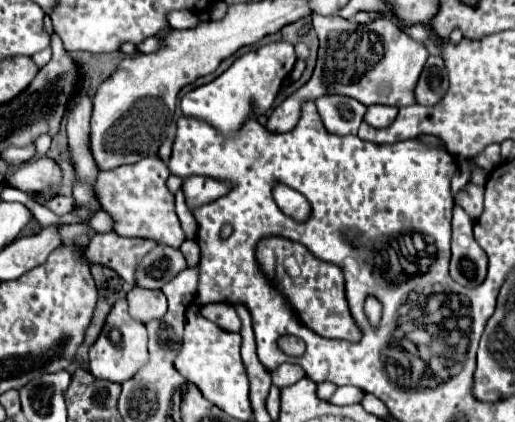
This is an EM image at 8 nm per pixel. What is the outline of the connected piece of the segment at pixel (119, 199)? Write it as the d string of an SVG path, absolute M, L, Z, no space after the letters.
M149 156L135 164L99 172L99 184L95 184L95 188L103 210L115 216L115 232L119 236L151 238L157 244L167 244L173 248L179 248L183 244L185 234L175 214L175 198L165 186L167 178L167 164L161 162L157 156Z

